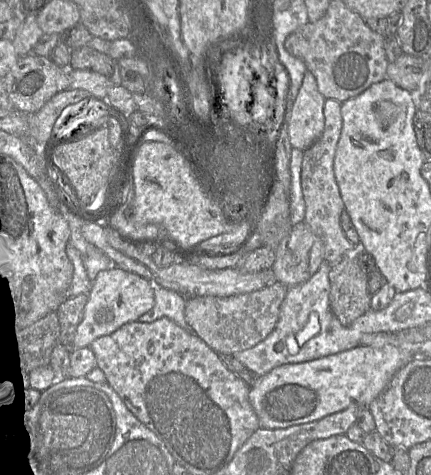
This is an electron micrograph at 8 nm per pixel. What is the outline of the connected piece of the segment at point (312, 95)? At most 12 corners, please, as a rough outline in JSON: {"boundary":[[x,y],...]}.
{"boundary":[[306,70],[287,127],[293,148],[321,136],[325,99]]}

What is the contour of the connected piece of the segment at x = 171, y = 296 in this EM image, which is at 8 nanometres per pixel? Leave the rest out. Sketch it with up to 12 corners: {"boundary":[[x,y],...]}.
{"boundary":[[154,288],[155,304],[137,321],[151,323],[166,317],[190,335],[181,294]]}

